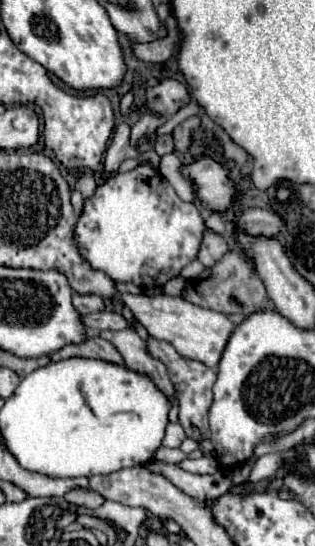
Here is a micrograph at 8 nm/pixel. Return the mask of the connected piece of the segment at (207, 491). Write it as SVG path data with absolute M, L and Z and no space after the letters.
M151 460L147 464L147 468L151 472L159 472L163 474L167 480L171 480L177 488L181 488L185 494L189 494L191 498L199 500L199 502L211 502L215 498L219 498L221 494L225 492L231 492L231 490L245 490L245 492L251 492L253 490L253 484L245 482L245 484L235 484L231 480L231 474L223 472L223 470L217 470L213 476L211 474L205 474L205 476L199 476L199 474L189 474L185 470L181 470L177 464L163 464L159 460Z

